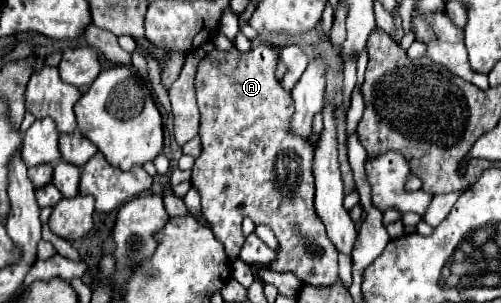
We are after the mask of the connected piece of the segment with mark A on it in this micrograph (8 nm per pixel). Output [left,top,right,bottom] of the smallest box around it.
[192,43,338,287]

